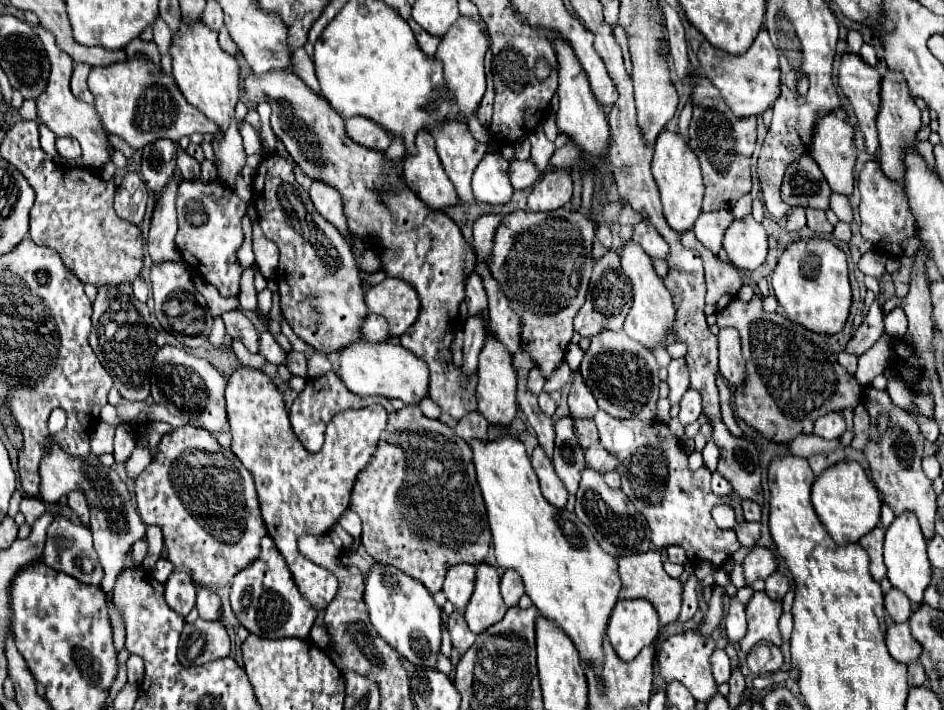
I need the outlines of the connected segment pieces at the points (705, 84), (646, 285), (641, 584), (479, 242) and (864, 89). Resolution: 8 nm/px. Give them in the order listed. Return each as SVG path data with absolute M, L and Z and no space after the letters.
M704 76L694 78L694 116L688 130L688 144L696 152L704 176L704 212L732 210L736 200L750 192L750 158L756 144L756 118L736 118L720 98L720 92Z
M628 242L620 250L620 256L622 256L622 270L634 286L634 304L624 322L626 334L650 350L654 350L658 346L666 346L664 342L672 336L672 324L676 320L676 308L672 304L670 292L666 290L664 282L656 276L654 268L652 268L652 260L644 254L644 250L640 250L640 246L636 246L636 242Z
M648 550L644 554L632 554L632 556L618 558L618 572L620 572L620 578L622 578L620 600L628 600L628 598L646 598L646 600L650 600L656 606L658 614L660 614L662 626L666 626L666 624L670 624L678 618L680 608L682 608L684 584L680 582L680 578L672 578L664 572L658 550Z
M486 214L474 224L474 250L476 250L478 262L486 264L486 256L492 250L492 238L500 220L502 220L500 214Z
M846 54L840 62L838 84L842 92L848 96L860 130L866 140L868 154L878 154L878 134L876 134L876 114L880 110L880 74L876 68L864 66L858 54Z

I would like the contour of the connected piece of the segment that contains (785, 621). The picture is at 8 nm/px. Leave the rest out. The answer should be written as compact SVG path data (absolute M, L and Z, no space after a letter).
M791 612L783 613L779 620L779 629L782 634L783 642L790 642L793 630L793 618Z

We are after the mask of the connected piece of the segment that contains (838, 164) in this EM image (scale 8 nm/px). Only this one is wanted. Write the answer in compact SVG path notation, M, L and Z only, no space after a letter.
M828 114L820 120L816 134L814 134L814 142L812 142L812 158L816 160L816 164L820 166L820 170L824 172L824 178L828 180L830 188L838 194L844 196L852 196L854 190L854 164L856 164L856 146L854 146L854 128L852 124L840 120L834 114Z

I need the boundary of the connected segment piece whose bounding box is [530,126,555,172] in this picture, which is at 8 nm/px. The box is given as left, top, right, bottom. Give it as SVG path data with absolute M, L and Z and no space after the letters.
M538 126L538 128L532 132L530 142L532 142L532 156L530 156L530 158L540 166L542 172L546 172L548 160L550 160L552 152L555 150L554 142L550 142L550 140L544 136L542 126Z

